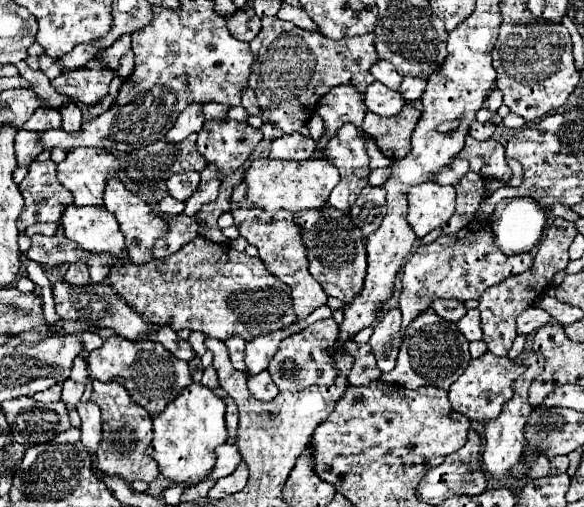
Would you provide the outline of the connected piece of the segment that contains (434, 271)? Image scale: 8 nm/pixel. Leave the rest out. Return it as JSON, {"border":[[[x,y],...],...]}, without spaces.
{"border":[[[475,219],[459,233],[439,235],[429,245],[419,245],[417,251],[409,257],[403,267],[403,289],[399,299],[399,309],[403,313],[401,331],[409,327],[409,323],[425,311],[435,299],[479,299],[485,289],[499,285],[507,277],[519,275],[533,265],[531,253],[521,255],[505,255],[495,243],[489,221]]]}

